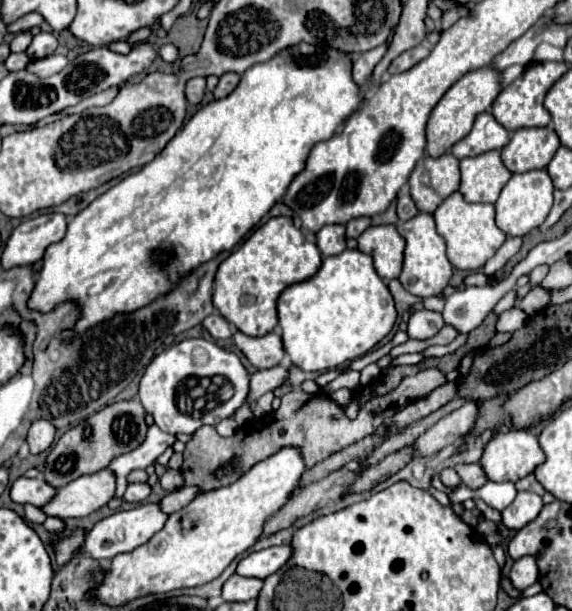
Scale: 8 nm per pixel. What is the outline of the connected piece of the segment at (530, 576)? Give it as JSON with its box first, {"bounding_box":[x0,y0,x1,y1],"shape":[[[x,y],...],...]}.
{"bounding_box":[509,557,539,591],"shape":[[[521,557],[521,559],[517,559],[513,563],[511,573],[509,573],[511,583],[519,591],[523,591],[529,585],[533,585],[537,581],[537,577],[539,577],[539,573],[537,573],[537,561],[535,561],[535,557]]]}

